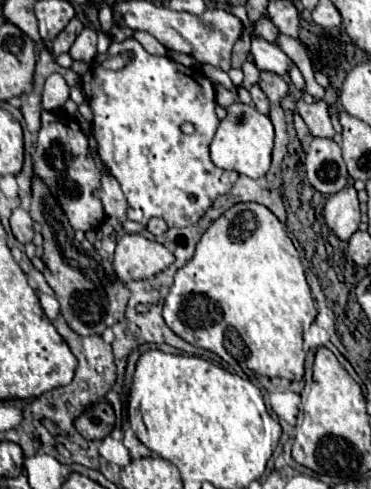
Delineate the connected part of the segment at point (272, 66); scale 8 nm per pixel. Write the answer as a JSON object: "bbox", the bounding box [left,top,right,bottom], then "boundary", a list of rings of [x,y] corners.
{"bbox":[252,38,294,76],"boundary":[[[252,38],[252,54],[254,54],[254,64],[260,72],[272,72],[276,76],[286,76],[290,68],[294,66],[292,58],[288,58],[276,44],[268,44],[260,38]]]}

